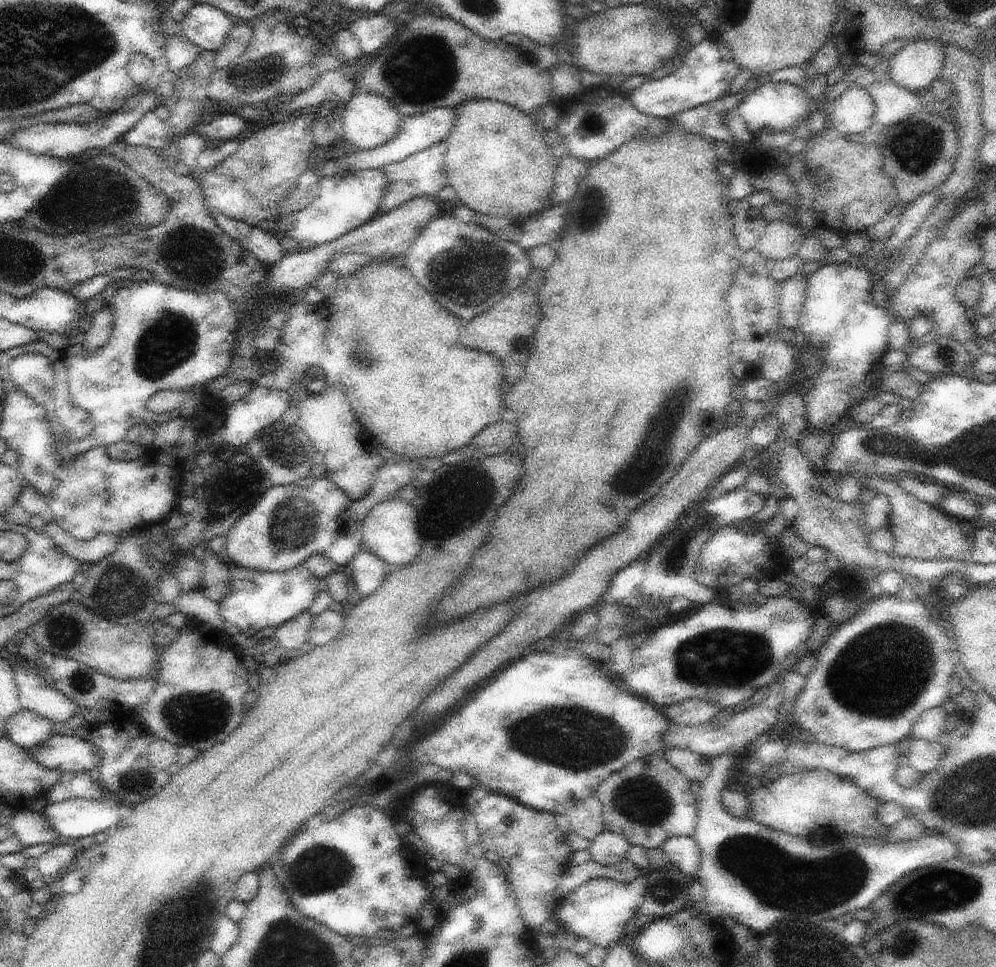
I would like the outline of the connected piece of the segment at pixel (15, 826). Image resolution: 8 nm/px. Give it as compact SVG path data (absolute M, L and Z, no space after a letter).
M22 808L11 818L10 823L15 836L23 844L23 848L54 842L60 835L48 824L41 812L32 812L29 808Z

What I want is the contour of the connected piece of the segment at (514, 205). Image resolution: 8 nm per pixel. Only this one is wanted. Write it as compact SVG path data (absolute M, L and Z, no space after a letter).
M474 99L456 108L456 124L445 140L446 172L449 185L456 191L461 204L486 216L532 218L552 207L552 190L556 186L556 158L546 142L546 132L532 115L500 101Z

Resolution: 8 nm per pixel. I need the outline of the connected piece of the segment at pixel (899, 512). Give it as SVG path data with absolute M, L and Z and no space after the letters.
M866 477L866 485L868 484L871 489L874 489L872 484L878 484L876 490L890 498L892 514L890 514L887 528L894 537L894 554L898 558L914 558L914 560L922 558L922 560L937 561L947 558L958 562L970 561L970 556L974 553L978 528L974 528L968 520L946 514L944 510L936 508L935 505L908 494L891 477Z

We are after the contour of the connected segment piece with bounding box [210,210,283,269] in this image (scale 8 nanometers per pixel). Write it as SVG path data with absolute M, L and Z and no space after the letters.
M210 210L216 224L232 240L239 242L249 253L252 253L263 265L270 269L283 257L280 242L269 231L250 226L245 222L220 214L218 210Z

